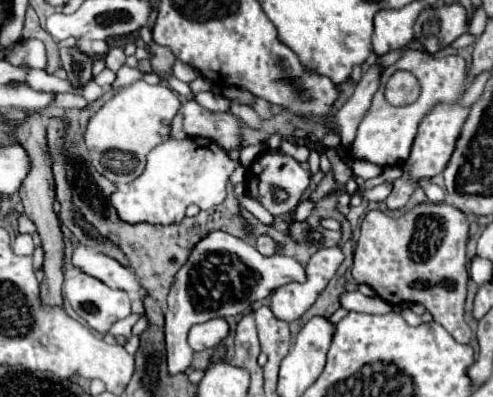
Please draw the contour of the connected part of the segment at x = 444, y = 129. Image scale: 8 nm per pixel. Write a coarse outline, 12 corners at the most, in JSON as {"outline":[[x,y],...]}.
{"outline":[[437,104],[419,124],[385,204],[407,204],[421,178],[441,174],[469,116]]}

